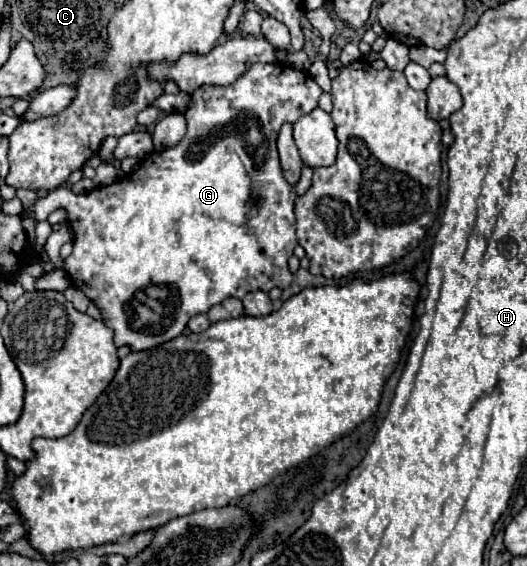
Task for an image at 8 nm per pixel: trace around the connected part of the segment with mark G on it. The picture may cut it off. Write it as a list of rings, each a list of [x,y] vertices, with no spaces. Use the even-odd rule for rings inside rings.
[[[277,63],[277,65],[253,65],[253,69],[249,69],[249,73],[245,73],[245,77],[239,77],[233,85],[221,87],[221,85],[203,85],[201,89],[197,89],[191,95],[191,107],[185,111],[185,119],[187,119],[187,135],[183,137],[183,141],[171,149],[165,149],[161,153],[151,153],[147,155],[139,169],[129,173],[125,179],[101,187],[101,189],[93,189],[89,193],[81,193],[75,195],[71,193],[71,189],[55,189],[51,191],[47,197],[43,199],[35,199],[33,205],[23,213],[25,217],[31,217],[33,221],[45,221],[49,213],[53,213],[55,209],[63,207],[69,213],[69,223],[73,227],[75,239],[73,239],[73,253],[65,259],[65,271],[69,275],[69,279],[73,281],[73,287],[77,287],[79,291],[83,291],[91,303],[97,305],[97,309],[103,313],[105,317],[105,325],[109,329],[113,329],[115,335],[115,345],[123,347],[129,345],[131,351],[145,351],[151,347],[157,347],[161,343],[167,343],[175,337],[179,337],[189,319],[199,315],[199,313],[207,313],[213,305],[221,303],[227,297],[235,297],[235,299],[243,299],[243,295],[251,293],[251,291],[271,291],[273,287],[281,287],[285,289],[293,275],[287,269],[287,261],[293,255],[293,249],[297,247],[297,237],[295,237],[295,215],[293,215],[293,201],[297,197],[297,193],[293,191],[291,183],[285,179],[281,165],[279,165],[279,157],[277,157],[277,135],[283,123],[295,123],[301,115],[309,113],[311,109],[317,107],[319,95],[321,95],[321,87],[313,81],[313,77],[303,71],[297,69],[289,69],[289,65],[285,63]],[[253,121],[257,125],[257,129],[263,135],[263,141],[245,141],[241,131],[247,131],[247,123]]]

